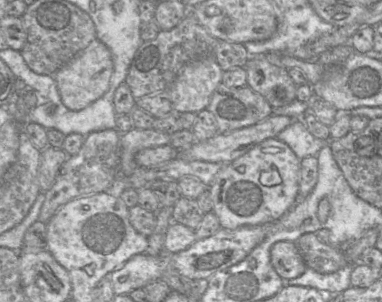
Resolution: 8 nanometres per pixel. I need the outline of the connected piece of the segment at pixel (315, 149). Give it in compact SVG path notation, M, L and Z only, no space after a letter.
M295 119L276 138L286 143L300 160L308 156L316 156L329 143L314 137L300 119Z

